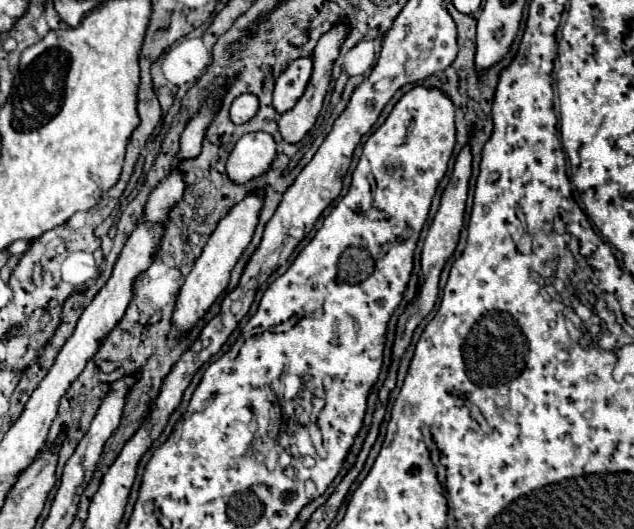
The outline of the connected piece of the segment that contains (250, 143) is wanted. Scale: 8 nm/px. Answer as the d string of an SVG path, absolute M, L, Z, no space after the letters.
M255 132L245 134L237 140L235 148L227 158L227 176L235 184L245 184L253 178L263 176L277 156L277 144L271 134Z

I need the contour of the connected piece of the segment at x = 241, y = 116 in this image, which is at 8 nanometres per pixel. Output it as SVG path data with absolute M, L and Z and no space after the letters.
M241 94L231 104L231 120L233 124L245 124L249 122L259 110L259 98L255 94Z

